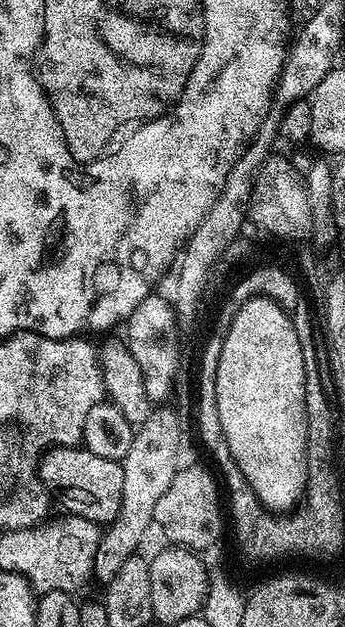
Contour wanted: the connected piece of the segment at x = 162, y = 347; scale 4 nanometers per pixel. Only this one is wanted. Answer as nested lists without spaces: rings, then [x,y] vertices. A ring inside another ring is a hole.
[[[151,293],[132,309],[127,317],[124,330],[124,342],[130,349],[130,355],[136,357],[140,373],[144,373],[144,389],[148,392],[151,404],[162,405],[174,391],[174,378],[178,375],[178,362],[182,359],[182,339],[178,336],[179,316],[161,293]]]

